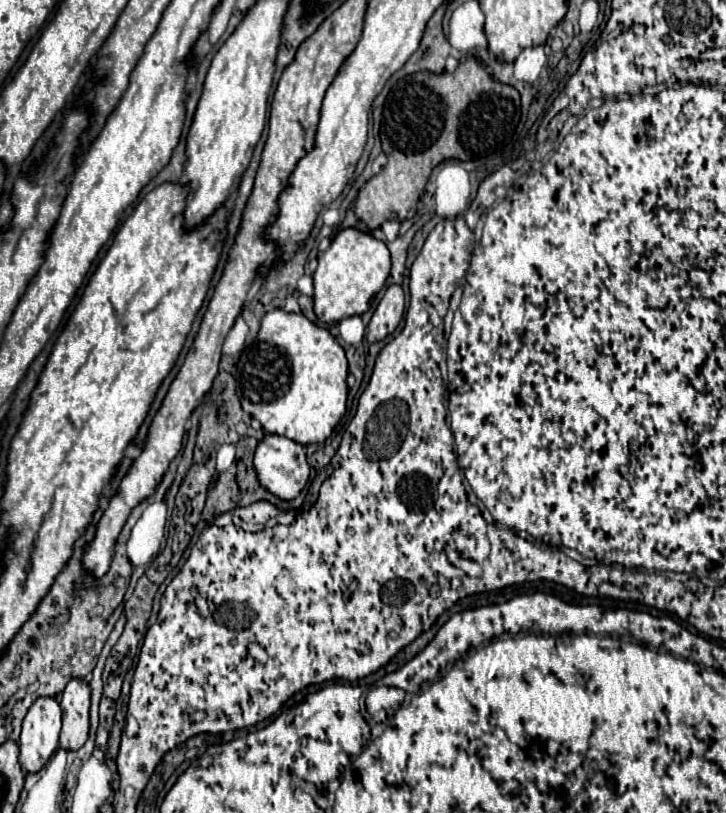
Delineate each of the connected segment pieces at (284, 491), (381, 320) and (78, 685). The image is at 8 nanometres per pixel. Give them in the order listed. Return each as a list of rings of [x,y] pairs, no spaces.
[[[265,433],[263,441],[259,441],[259,445],[255,449],[253,465],[255,465],[259,485],[265,487],[275,497],[279,497],[281,501],[293,501],[305,489],[305,485],[309,481],[309,463],[305,457],[305,447],[283,435]]]
[[[399,285],[387,287],[379,307],[375,309],[375,313],[367,325],[367,341],[377,343],[377,341],[385,339],[387,335],[391,335],[397,329],[403,313],[405,313],[403,289]]]
[[[71,679],[63,691],[61,711],[63,727],[59,737],[59,747],[67,751],[77,751],[87,741],[89,733],[89,685],[81,679]]]

